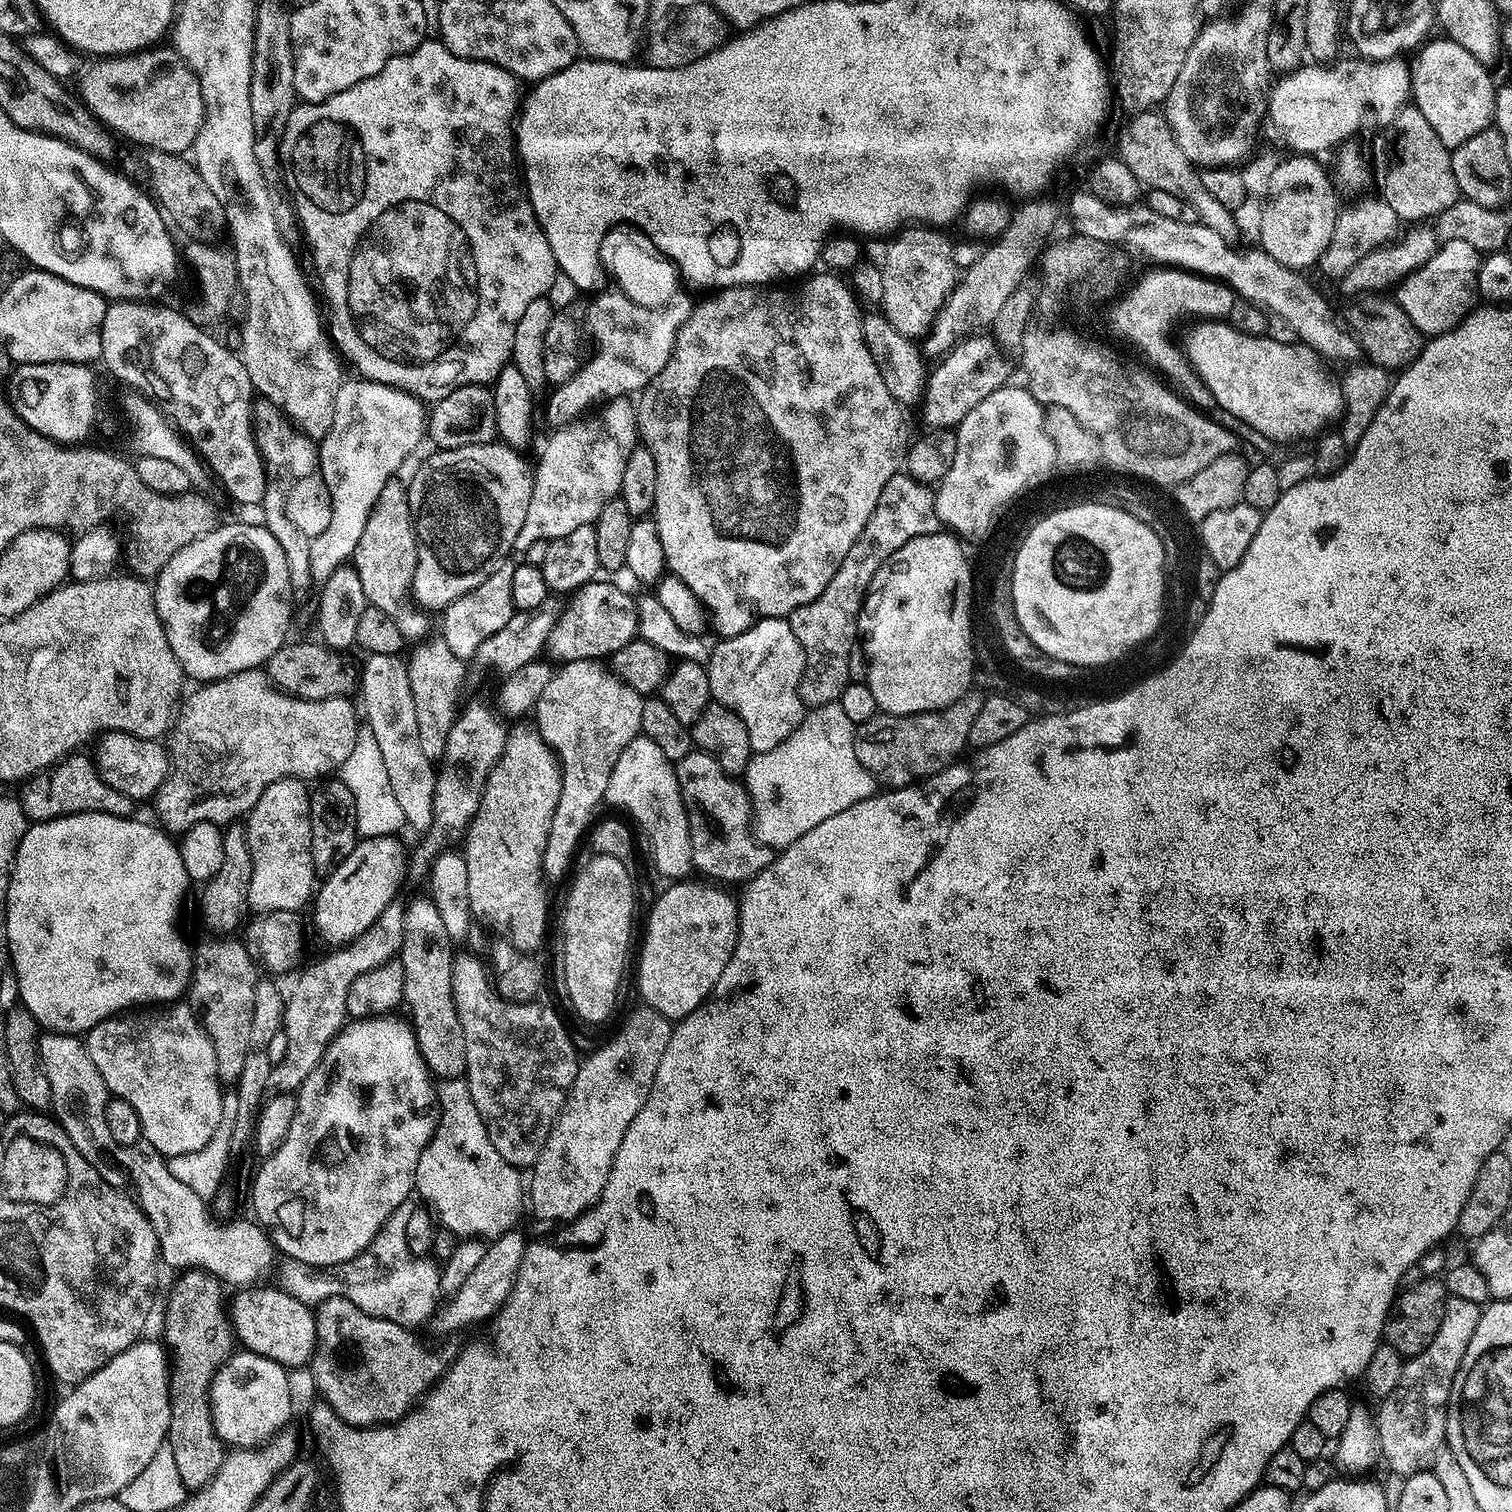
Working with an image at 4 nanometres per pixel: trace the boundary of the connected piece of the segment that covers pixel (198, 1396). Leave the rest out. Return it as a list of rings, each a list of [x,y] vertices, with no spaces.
[[[187,1269],[179,1276],[166,1302],[162,1337],[169,1360],[171,1410],[166,1444],[174,1454],[183,1484],[193,1492],[216,1476],[226,1455],[226,1446],[213,1426],[210,1387],[217,1370],[233,1355],[236,1339],[219,1279],[200,1269]]]

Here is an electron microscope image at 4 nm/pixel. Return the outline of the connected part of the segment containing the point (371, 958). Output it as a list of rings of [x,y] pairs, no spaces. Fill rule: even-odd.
[[[393,902],[378,914],[378,918],[357,940],[345,943],[337,952],[329,954],[325,960],[312,964],[296,980],[296,985],[286,996],[284,1006],[284,1027],[286,1034],[286,1054],[282,1054],[282,1062],[272,1065],[270,1070],[269,1089],[273,1093],[295,1093],[306,1082],[310,1070],[318,1066],[318,1062],[332,1045],[332,1039],[339,1034],[346,1023],[346,994],[350,990],[350,982],[358,978],[358,974],[366,974],[366,970],[374,970],[374,966],[382,966],[382,962],[393,959],[399,953],[404,941],[405,905]]]

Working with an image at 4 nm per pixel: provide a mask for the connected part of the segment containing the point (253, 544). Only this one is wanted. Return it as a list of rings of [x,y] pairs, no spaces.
[[[221,523],[210,534],[190,542],[190,546],[182,546],[182,550],[178,550],[178,554],[174,554],[174,558],[170,558],[170,562],[166,562],[164,569],[154,577],[154,595],[160,621],[164,624],[166,638],[170,642],[170,650],[174,650],[174,658],[178,658],[181,668],[184,669],[185,677],[192,679],[193,676],[196,682],[221,680],[230,674],[238,674],[242,670],[267,665],[269,658],[289,639],[288,627],[292,624],[292,584],[294,584],[294,577],[288,569],[286,554],[282,546],[278,546],[278,538],[274,538],[274,534],[270,534],[270,530],[265,528],[263,523]]]

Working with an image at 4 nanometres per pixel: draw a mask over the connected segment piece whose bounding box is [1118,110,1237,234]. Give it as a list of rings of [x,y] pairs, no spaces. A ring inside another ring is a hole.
[[[1163,111],[1138,112],[1129,120],[1132,121],[1120,132],[1118,155],[1122,162],[1126,162],[1126,166],[1130,166],[1140,185],[1148,190],[1166,190],[1167,193],[1176,195],[1191,211],[1193,208],[1200,215],[1197,216],[1199,223],[1216,232],[1231,233],[1237,217],[1230,210],[1226,210],[1222,202],[1217,202],[1207,192],[1206,186],[1202,186],[1197,165],[1192,164],[1186,154],[1182,154],[1182,146],[1178,146],[1178,138],[1174,138]]]

